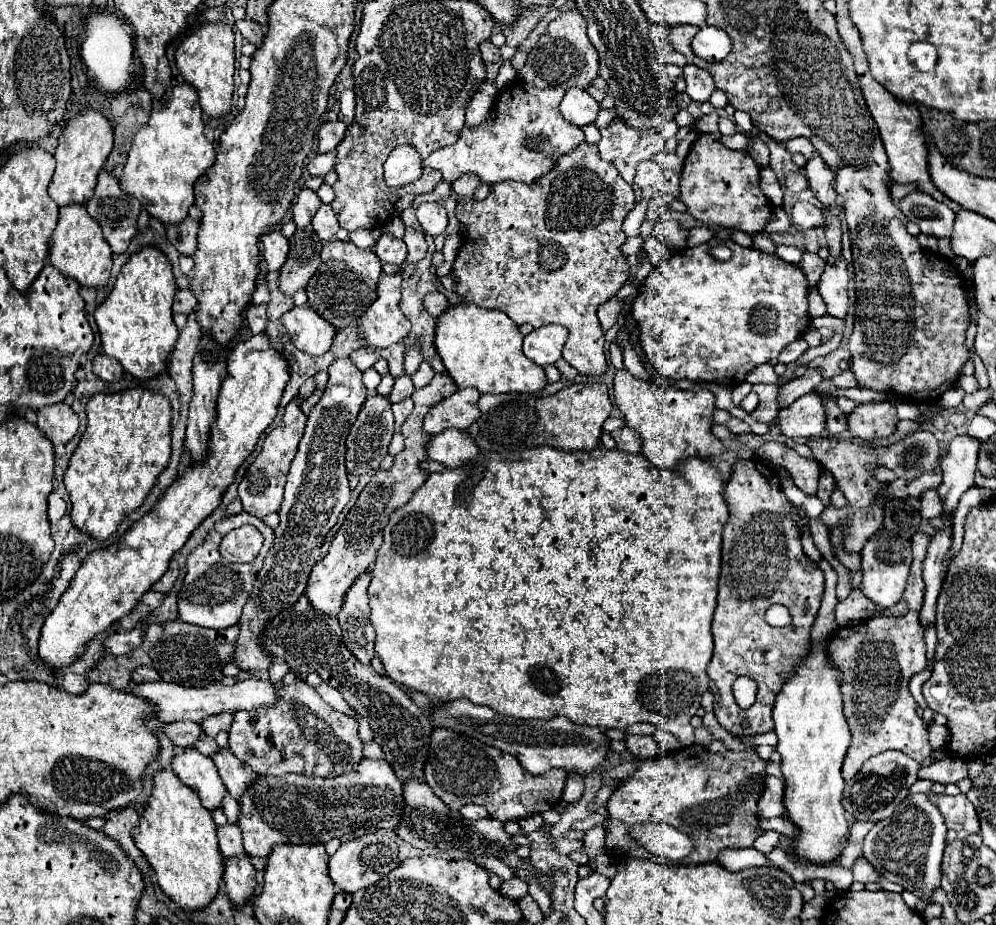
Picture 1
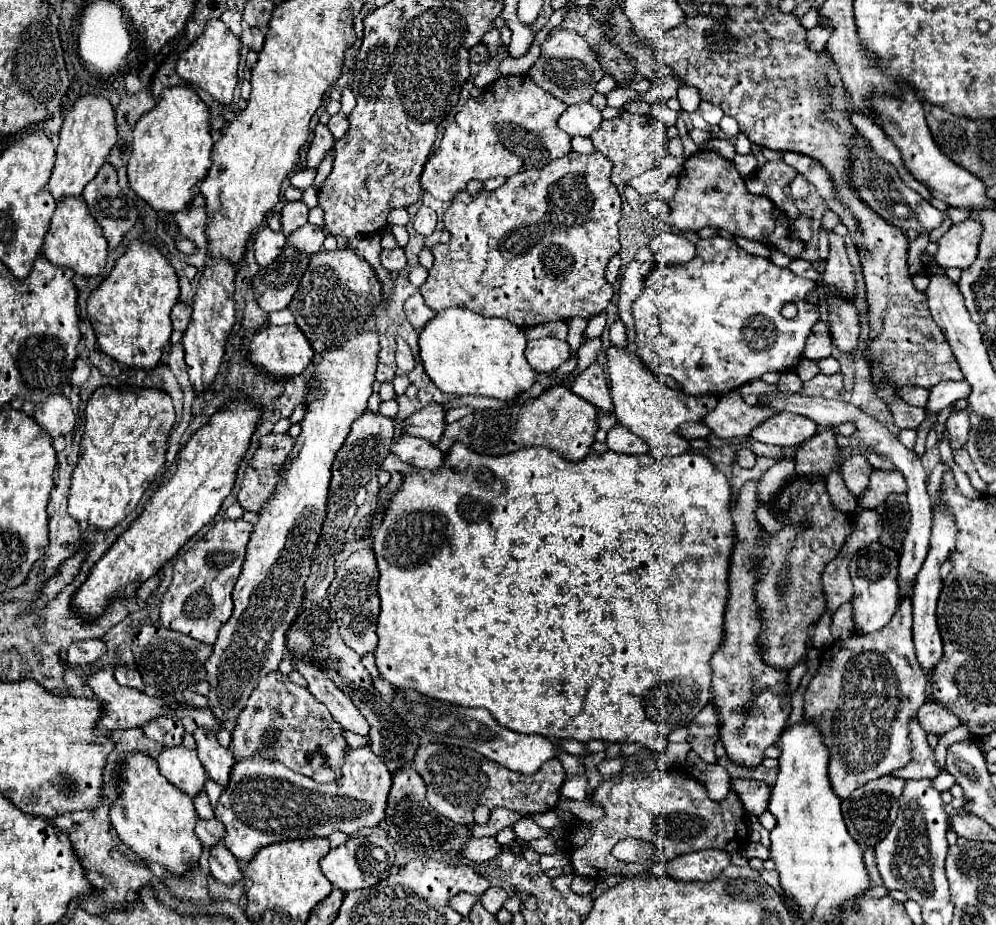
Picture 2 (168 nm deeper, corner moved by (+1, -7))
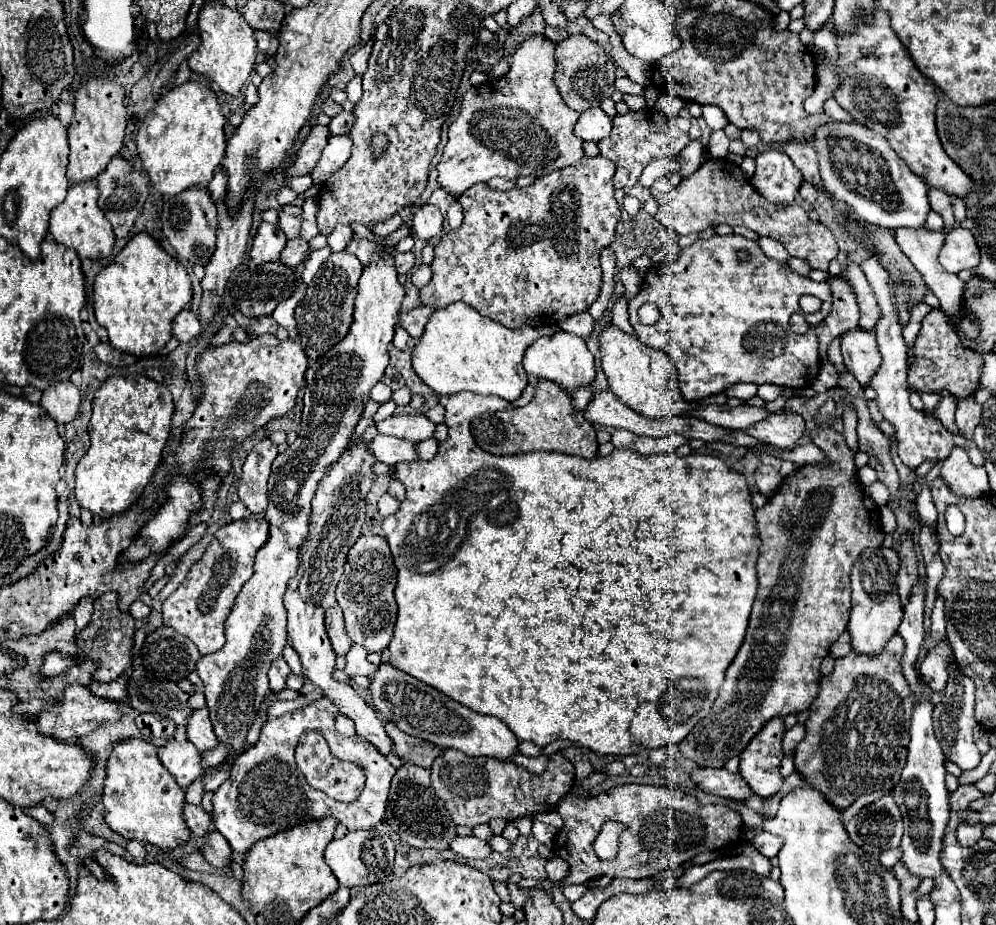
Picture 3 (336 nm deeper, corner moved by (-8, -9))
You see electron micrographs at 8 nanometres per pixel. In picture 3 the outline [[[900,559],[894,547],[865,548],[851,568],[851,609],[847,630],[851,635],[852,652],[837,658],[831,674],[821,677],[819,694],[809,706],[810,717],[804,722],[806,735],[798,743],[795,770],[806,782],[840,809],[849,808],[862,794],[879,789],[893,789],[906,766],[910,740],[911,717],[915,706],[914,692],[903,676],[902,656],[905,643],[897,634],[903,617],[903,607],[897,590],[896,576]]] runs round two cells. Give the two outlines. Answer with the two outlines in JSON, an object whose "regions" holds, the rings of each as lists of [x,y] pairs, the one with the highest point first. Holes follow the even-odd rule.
{"regions":[[[[894,547],[865,548],[851,568],[851,609],[847,630],[851,635],[853,652],[878,655],[890,638],[895,636],[903,617],[903,607],[897,590],[896,576],[900,559]]],[[[896,633],[878,655],[859,655],[859,652],[852,651],[837,658],[832,673],[820,679],[819,694],[809,706],[811,714],[804,722],[806,735],[798,743],[793,758],[795,770],[806,782],[818,788],[835,807],[849,808],[862,794],[879,789],[891,790],[900,781],[907,761],[911,717],[915,706],[914,692],[911,692],[910,684],[903,676],[904,652],[903,638]]]]}

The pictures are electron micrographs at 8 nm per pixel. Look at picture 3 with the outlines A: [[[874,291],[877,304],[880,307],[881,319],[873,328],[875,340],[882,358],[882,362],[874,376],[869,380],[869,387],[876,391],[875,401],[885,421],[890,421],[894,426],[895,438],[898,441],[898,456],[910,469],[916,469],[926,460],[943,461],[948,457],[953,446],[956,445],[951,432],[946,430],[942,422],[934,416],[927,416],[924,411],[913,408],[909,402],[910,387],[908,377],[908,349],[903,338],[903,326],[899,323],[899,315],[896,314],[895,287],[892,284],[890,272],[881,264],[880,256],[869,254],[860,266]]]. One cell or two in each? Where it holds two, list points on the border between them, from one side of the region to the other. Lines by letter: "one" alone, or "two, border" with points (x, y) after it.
A: one

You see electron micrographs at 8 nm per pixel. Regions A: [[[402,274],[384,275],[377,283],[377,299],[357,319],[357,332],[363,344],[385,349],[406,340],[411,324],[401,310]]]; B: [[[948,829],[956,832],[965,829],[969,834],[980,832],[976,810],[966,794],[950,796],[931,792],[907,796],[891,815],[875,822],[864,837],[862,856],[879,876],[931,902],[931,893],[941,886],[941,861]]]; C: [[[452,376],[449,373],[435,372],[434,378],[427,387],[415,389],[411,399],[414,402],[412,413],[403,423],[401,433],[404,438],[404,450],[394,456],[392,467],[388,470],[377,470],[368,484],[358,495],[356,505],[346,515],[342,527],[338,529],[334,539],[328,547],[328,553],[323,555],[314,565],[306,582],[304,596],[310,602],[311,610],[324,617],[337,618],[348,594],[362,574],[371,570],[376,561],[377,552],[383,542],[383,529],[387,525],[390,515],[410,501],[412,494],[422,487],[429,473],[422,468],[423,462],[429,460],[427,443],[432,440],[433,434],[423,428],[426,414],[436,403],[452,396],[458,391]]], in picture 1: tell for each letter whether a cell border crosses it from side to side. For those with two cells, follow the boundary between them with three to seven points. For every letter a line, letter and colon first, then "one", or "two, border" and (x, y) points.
A: one
B: two, border (929, 794), (929, 800), (937, 809), (948, 828)
C: one

